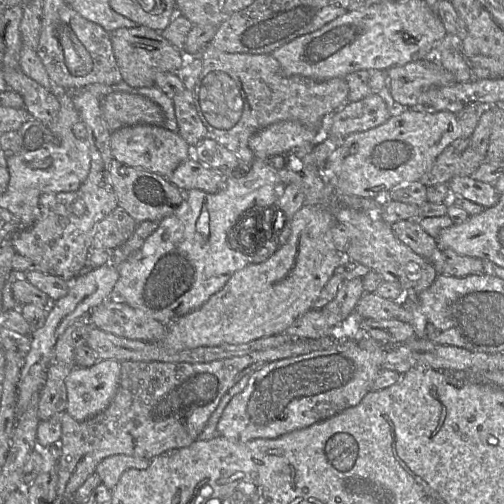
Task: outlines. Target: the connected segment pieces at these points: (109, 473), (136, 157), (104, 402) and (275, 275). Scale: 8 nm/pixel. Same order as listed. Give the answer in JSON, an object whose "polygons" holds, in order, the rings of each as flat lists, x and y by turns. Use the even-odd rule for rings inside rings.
{"polygons":[[[113,455,103,459,97,466,95,474,102,481,102,484,113,489,121,475,130,469,146,469,150,465,150,459,127,455]],[[149,124,126,126,112,131,110,145,112,155,117,161,158,173,165,178,169,178,183,161,192,157,193,149,177,133,167,127]],[[101,359,90,367,72,368,65,379,65,413,83,421,106,409,117,393,120,375,117,360]],[[305,204,289,222,290,235,287,241,266,261,249,264,236,271,225,286,213,294,200,308,182,316,166,328,166,334,158,343,174,350,192,349,223,344,245,344,253,340,285,333,294,321,314,308,321,291,335,274,344,257,329,243,327,232,337,222,333,213,321,206]]]}

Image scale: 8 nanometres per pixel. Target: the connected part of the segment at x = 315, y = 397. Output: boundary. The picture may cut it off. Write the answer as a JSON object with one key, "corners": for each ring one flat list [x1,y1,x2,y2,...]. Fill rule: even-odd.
{"corners":[[371,337,360,340,336,339,328,348,268,363,249,375,244,390,236,394,224,409,217,424,217,435,236,443,254,439,274,439,306,428,356,406,372,391,372,383,389,347]]}

